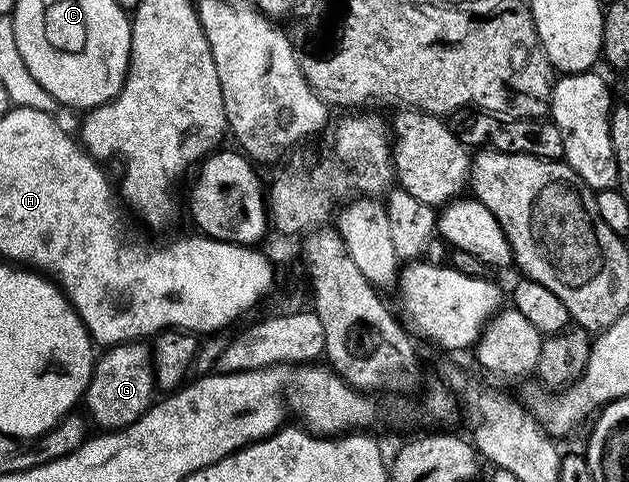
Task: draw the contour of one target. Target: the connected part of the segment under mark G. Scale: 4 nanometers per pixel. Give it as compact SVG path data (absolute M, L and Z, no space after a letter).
M133 341L131 343L117 343L116 346L107 348L103 352L104 356L97 358L95 360L94 366L92 368L92 376L90 377L90 381L88 382L88 389L84 392L82 399L86 404L88 402L88 411L87 414L90 416L92 414L92 419L94 422L100 426L100 429L103 429L105 432L110 431L118 431L121 427L128 427L134 421L138 421L138 417L142 417L152 406L154 402L154 396L152 396L152 391L154 392L154 362L153 362L153 348L149 346L147 342L144 341Z

